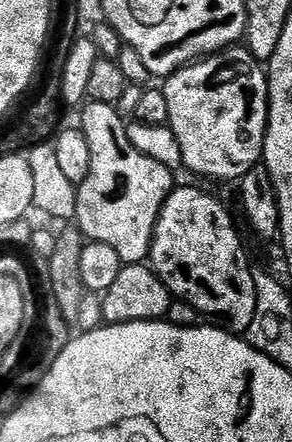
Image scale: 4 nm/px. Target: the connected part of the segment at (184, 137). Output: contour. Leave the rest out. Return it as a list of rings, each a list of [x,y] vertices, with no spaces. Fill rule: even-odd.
[[[224,49],[176,70],[165,78],[164,92],[168,99],[169,126],[176,135],[176,143],[180,143],[182,164],[187,170],[190,168],[202,177],[234,183],[263,160],[266,124],[270,118],[270,78],[263,62],[255,59],[249,49]]]

